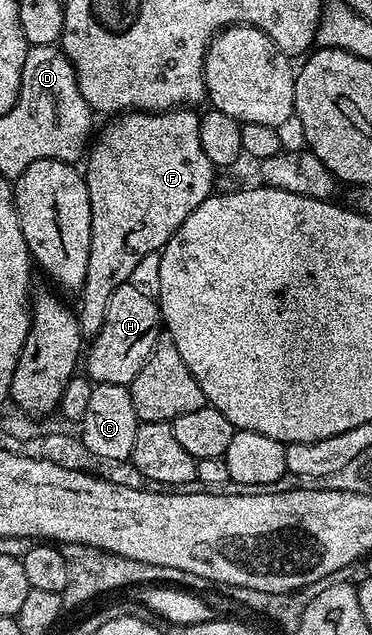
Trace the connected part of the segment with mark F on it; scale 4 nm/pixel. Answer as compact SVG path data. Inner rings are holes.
M181 108L179 110L158 110L149 112L147 110L130 110L121 112L111 119L112 122L100 134L100 139L91 143L90 149L86 154L86 163L88 167L83 167L84 183L90 192L90 261L86 263L86 280L84 281L83 290L79 291L80 310L75 311L78 320L78 328L81 335L85 339L91 340L95 338L102 326L102 320L106 320L106 308L110 304L110 296L114 296L114 292L124 282L129 281L133 276L132 273L140 266L143 258L148 258L163 250L164 246L170 240L170 236L174 236L174 232L178 232L178 228L186 220L186 216L190 216L190 212L194 212L194 208L198 208L198 204L202 204L207 198L212 197L214 187L212 187L212 173L214 167L210 156L206 156L206 152L202 152L202 139L198 136L198 128L200 127L200 114L192 108Z

